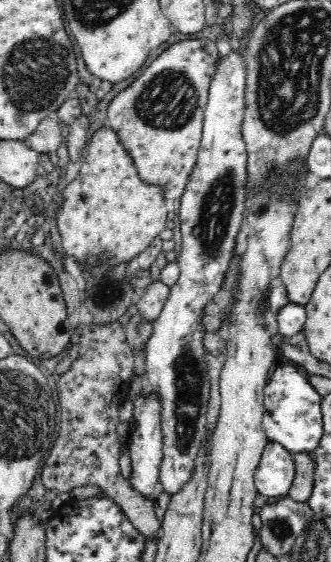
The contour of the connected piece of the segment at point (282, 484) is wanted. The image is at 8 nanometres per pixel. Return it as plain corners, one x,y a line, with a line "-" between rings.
269,441
256,467
257,492
271,500
283,498
289,493
295,476
296,465
293,454
281,444

